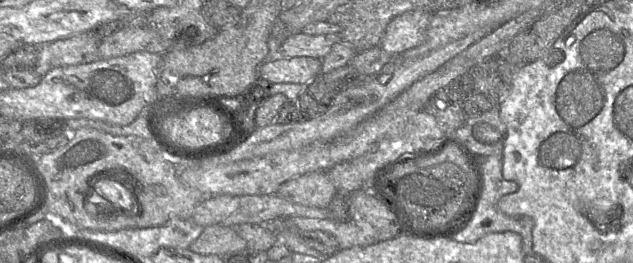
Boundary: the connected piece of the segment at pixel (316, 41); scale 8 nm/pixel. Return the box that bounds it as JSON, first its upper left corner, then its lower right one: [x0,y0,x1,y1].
[282,33,341,59]

